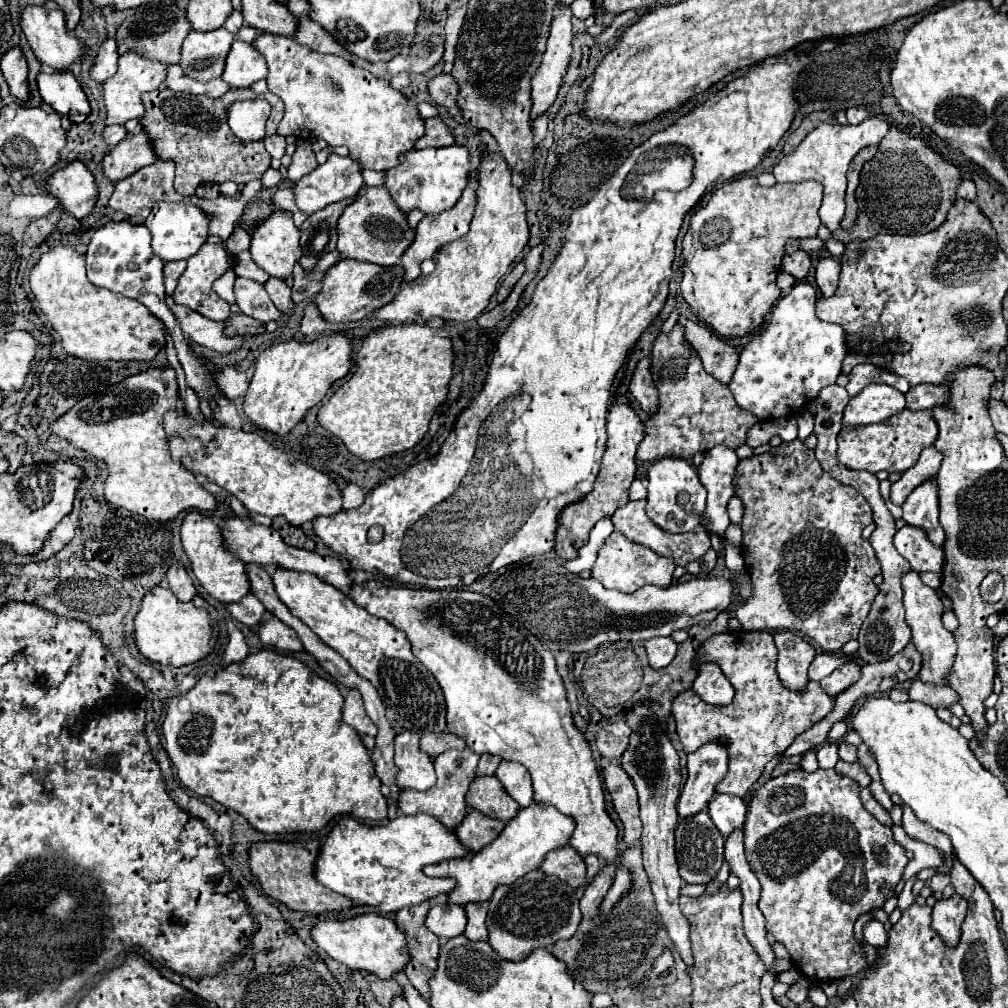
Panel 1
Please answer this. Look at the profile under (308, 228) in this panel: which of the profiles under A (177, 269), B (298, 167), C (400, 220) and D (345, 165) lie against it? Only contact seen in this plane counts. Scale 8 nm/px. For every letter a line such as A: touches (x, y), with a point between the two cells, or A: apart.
A: apart
B: apart
C: touches (339, 220)
D: touches (331, 203)

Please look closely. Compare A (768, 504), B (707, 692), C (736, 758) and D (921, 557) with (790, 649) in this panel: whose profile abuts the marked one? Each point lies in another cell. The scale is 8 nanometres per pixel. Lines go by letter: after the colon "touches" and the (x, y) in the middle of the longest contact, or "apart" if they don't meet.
A: touches (789, 630)
B: apart
C: touches (777, 672)
D: apart

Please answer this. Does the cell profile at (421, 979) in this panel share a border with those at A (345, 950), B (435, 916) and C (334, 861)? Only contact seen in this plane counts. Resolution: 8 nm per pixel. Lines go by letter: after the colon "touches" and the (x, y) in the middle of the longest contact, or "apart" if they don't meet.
A: touches (406, 941)
B: touches (427, 926)
C: touches (413, 905)

